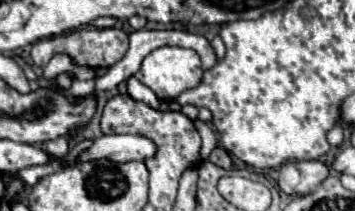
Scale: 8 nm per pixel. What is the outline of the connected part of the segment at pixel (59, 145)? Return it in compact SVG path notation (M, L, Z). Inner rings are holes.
M60 137L60 139L54 139L54 141L44 141L40 145L40 149L44 153L50 153L50 157L64 157L68 153L68 139Z

